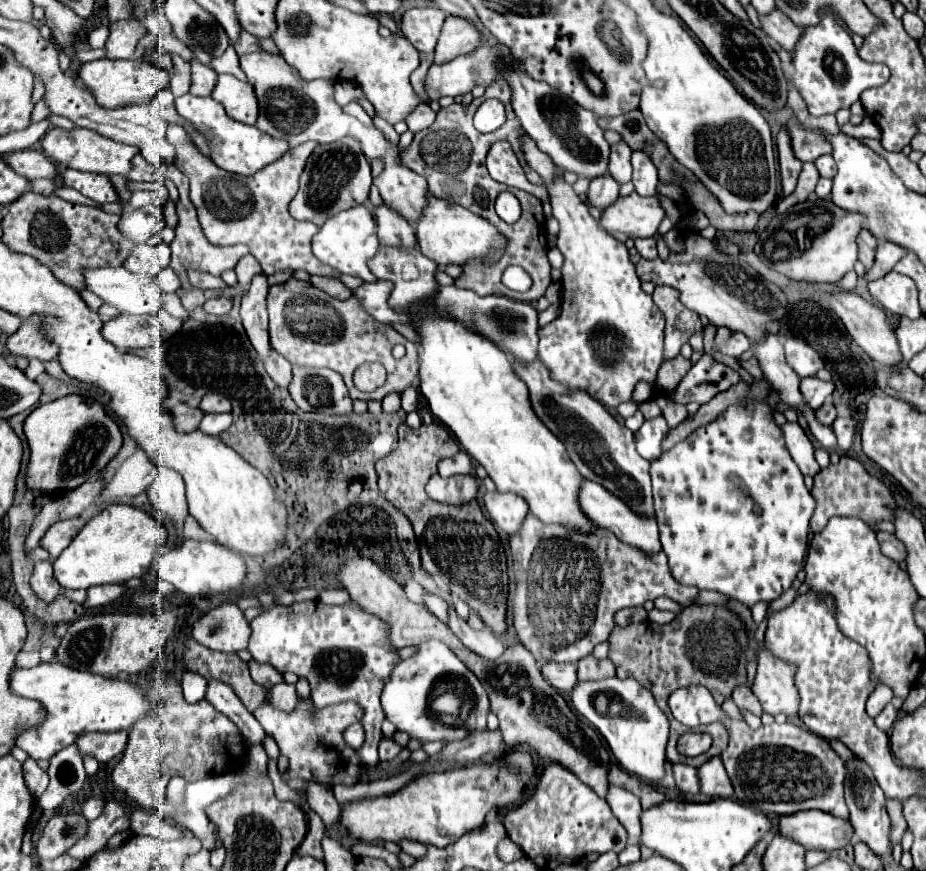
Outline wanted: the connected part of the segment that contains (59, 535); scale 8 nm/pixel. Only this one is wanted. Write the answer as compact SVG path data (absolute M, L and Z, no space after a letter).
M70 518L56 522L48 528L48 532L42 536L40 546L50 552L50 558L56 560L58 554L72 542L72 538L80 532L82 524L86 524L86 518Z

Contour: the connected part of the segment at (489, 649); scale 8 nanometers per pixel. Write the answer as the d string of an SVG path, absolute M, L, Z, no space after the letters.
M450 606L450 622L448 622L448 626L452 628L452 632L460 638L460 642L466 648L470 648L474 654L478 654L478 656L482 656L486 660L498 660L502 656L502 652L506 650L504 642L490 628L484 628L480 632L468 628L468 624L462 622L456 616L452 606Z

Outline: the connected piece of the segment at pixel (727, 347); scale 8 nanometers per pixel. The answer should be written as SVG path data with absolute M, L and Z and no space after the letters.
M726 326L718 328L714 344L722 354L730 354L734 358L740 358L740 354L750 348L750 340L742 332L734 332Z

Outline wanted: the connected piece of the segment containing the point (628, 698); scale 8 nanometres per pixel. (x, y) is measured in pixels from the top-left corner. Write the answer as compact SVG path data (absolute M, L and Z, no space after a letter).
M616 676L578 682L570 692L570 700L574 708L588 718L598 732L606 738L612 754L624 766L626 772L634 776L656 782L664 776L664 750L668 742L668 718L654 702L654 696L636 680L620 680Z

